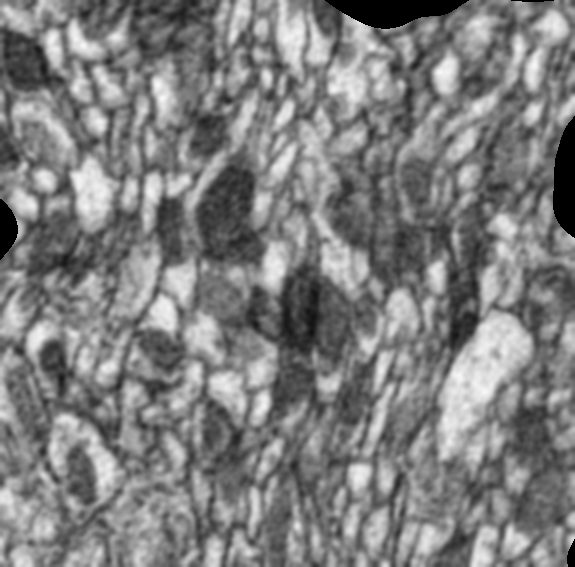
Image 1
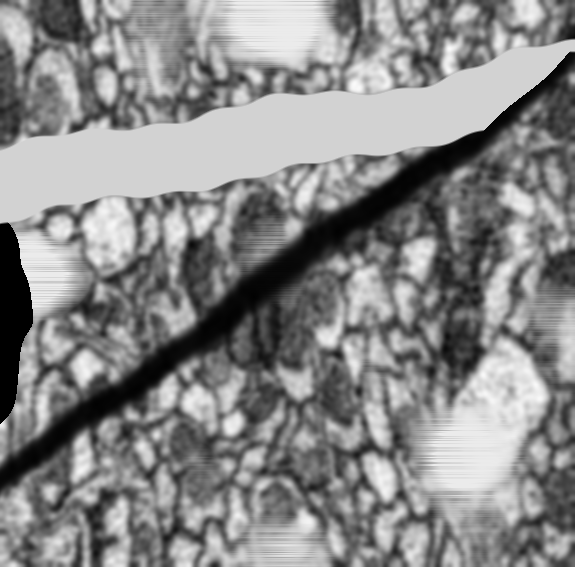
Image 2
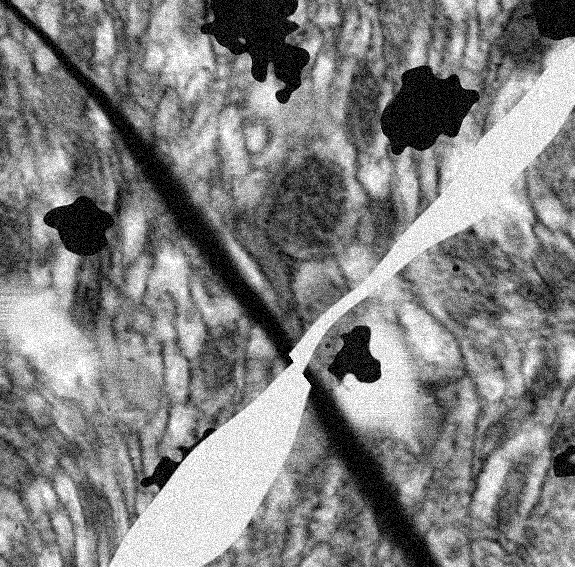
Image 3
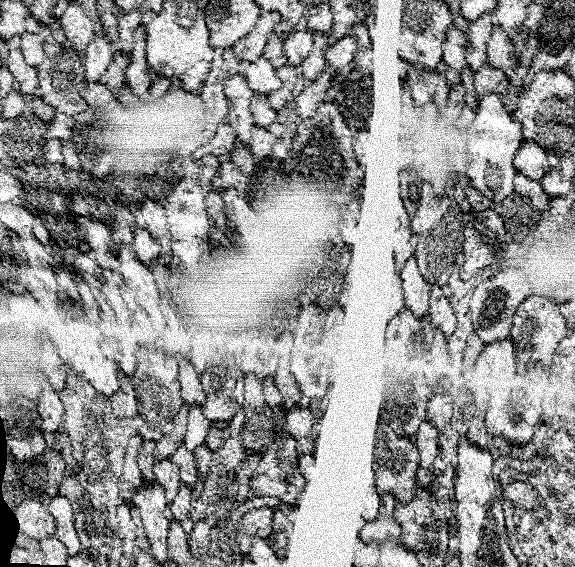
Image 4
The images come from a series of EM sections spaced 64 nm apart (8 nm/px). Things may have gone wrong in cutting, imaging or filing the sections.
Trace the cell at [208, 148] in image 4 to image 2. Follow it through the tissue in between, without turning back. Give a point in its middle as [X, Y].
[326, 204]

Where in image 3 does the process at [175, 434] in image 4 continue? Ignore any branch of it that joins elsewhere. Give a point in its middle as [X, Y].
[150, 436]

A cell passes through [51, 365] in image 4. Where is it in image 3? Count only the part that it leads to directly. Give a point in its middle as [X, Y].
[22, 375]

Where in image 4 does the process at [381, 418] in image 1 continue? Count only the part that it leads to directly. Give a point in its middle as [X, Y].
[192, 391]

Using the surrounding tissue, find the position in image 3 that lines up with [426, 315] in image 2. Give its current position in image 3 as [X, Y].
[118, 295]

